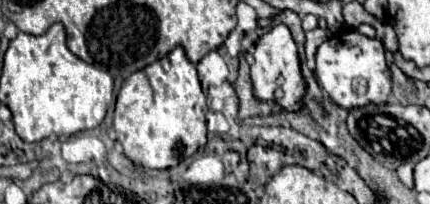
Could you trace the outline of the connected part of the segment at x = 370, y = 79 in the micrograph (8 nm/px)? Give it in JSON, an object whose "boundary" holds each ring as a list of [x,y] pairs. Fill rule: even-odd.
{"boundary":[[[345,29],[331,35],[317,49],[315,77],[323,93],[343,109],[357,109],[369,103],[385,105],[391,95],[391,71],[385,61],[385,49],[379,39],[367,37],[357,29]]]}

